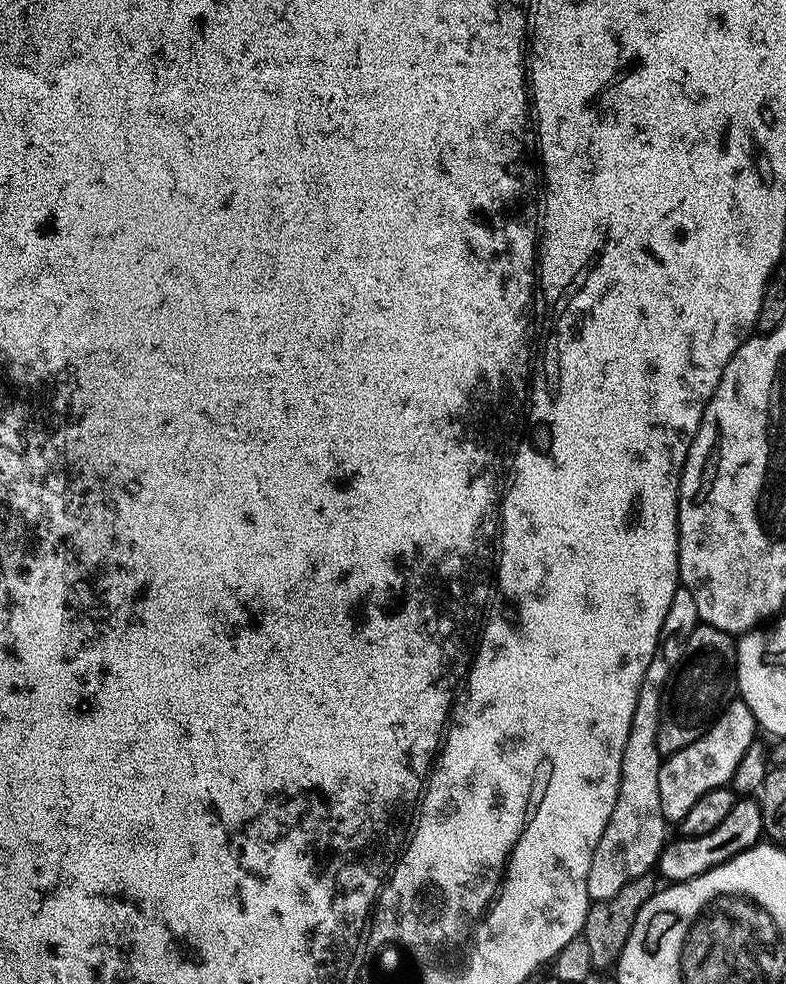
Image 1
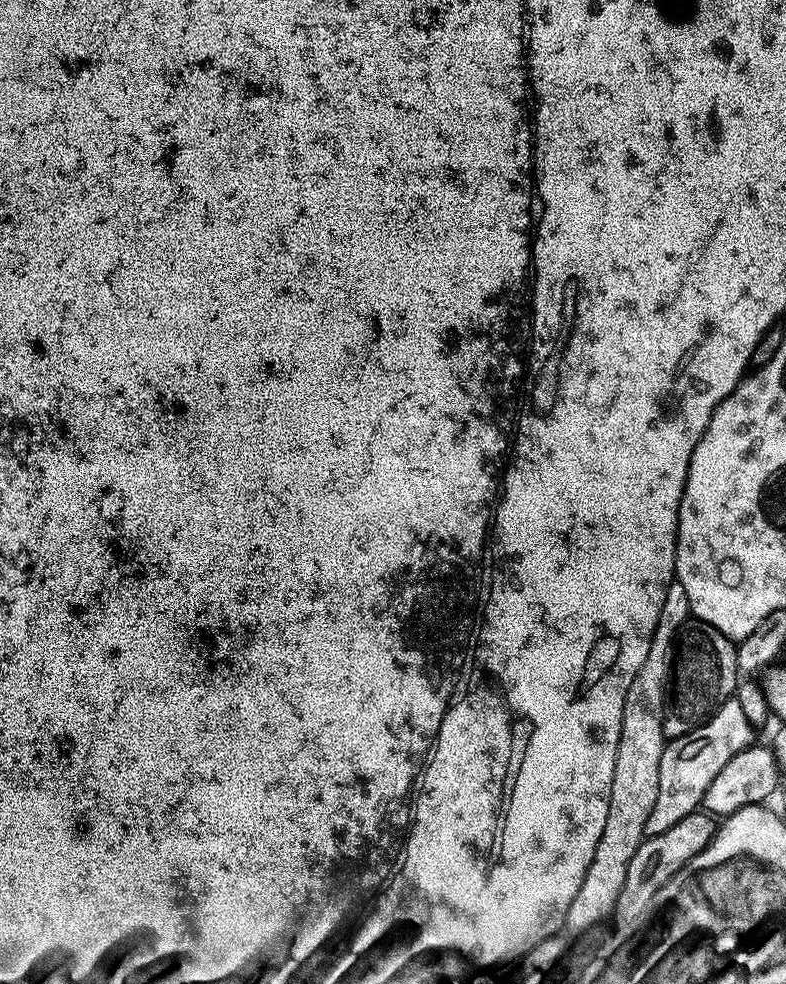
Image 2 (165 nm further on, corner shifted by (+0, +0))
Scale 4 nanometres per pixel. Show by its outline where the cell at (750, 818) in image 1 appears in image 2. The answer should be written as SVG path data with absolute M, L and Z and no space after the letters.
M697 814L678 822L678 826L674 826L674 830L670 830L661 836L645 839L641 843L638 854L634 854L634 862L630 862L630 871L626 873L626 886L622 886L622 894L618 894L618 904L610 917L611 923L616 923L618 935L633 935L632 937L635 937L641 931L652 903L656 901L656 895L697 854L708 848L717 831L717 821L711 815Z

